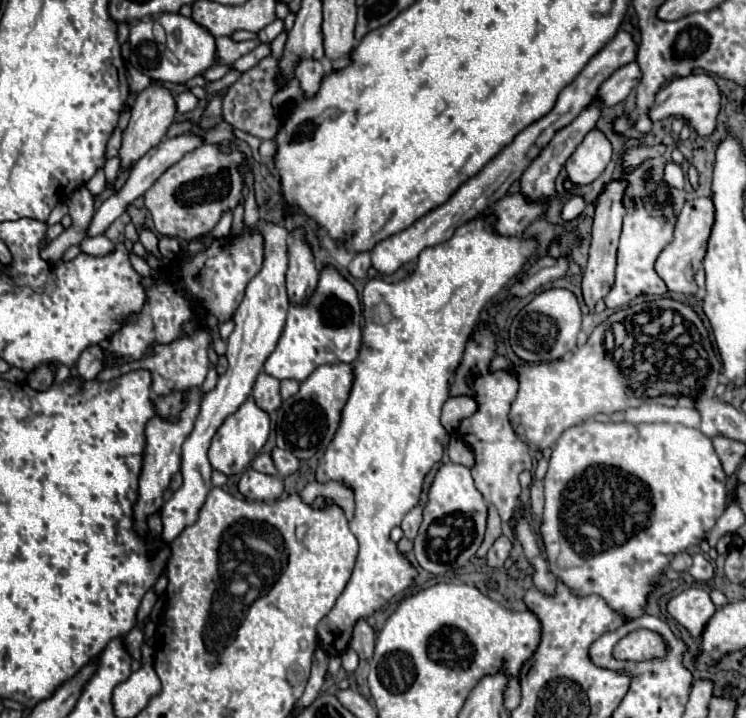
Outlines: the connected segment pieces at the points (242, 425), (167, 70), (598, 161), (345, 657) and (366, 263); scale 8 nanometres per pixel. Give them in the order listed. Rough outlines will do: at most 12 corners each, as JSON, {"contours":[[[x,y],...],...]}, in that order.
{"contours":[[[248,398],[212,438],[208,460],[242,474],[266,444],[268,414]],[[180,14],[130,26],[128,64],[184,84],[216,62],[214,36]],[[592,130],[564,168],[574,184],[592,184],[606,170],[612,146]],[[348,648],[341,656],[342,667],[351,674],[360,659]],[[368,252],[356,254],[348,272],[354,278],[366,278],[370,268]]]}

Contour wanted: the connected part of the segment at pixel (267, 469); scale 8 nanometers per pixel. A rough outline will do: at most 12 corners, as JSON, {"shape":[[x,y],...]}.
{"shape":[[262,452],[254,458],[252,468],[276,476],[272,456]]}

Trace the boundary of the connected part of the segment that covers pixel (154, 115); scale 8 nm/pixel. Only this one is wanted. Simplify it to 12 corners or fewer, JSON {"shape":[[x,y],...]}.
{"shape":[[142,90],[118,152],[132,168],[176,118],[170,90]]}

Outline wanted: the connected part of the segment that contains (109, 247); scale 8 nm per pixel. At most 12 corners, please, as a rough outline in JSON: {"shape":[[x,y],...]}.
{"shape":[[104,234],[84,238],[80,252],[106,256],[116,250]]}

